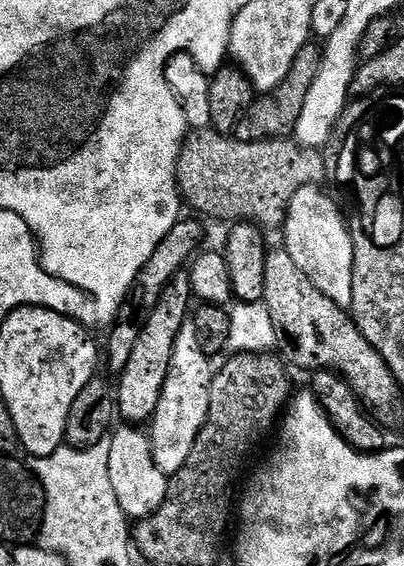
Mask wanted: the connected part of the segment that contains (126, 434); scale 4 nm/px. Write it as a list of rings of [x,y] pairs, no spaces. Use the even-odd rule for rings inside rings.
[[[138,427],[115,428],[109,438],[110,458],[108,475],[112,479],[112,491],[126,512],[127,518],[141,519],[153,516],[171,496],[167,474],[160,471],[154,462],[154,447],[149,436],[141,433]],[[114,437],[114,438],[113,438]],[[170,493],[170,494],[169,494]]]

